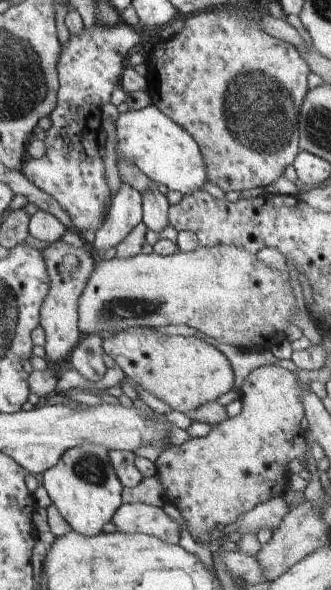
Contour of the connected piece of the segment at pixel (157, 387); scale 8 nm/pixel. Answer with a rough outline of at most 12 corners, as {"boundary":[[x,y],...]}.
{"boundary":[[125,328],[102,347],[127,378],[186,415],[234,388],[195,336]]}

